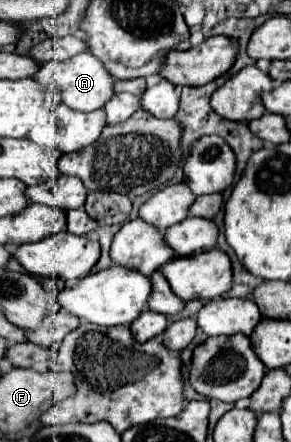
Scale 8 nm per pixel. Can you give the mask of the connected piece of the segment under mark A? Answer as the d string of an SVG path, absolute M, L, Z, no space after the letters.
M82 52L66 62L46 62L42 64L42 70L34 74L34 80L44 84L48 90L58 88L62 102L80 112L104 108L104 104L114 96L114 78L108 74L104 64L92 52Z

